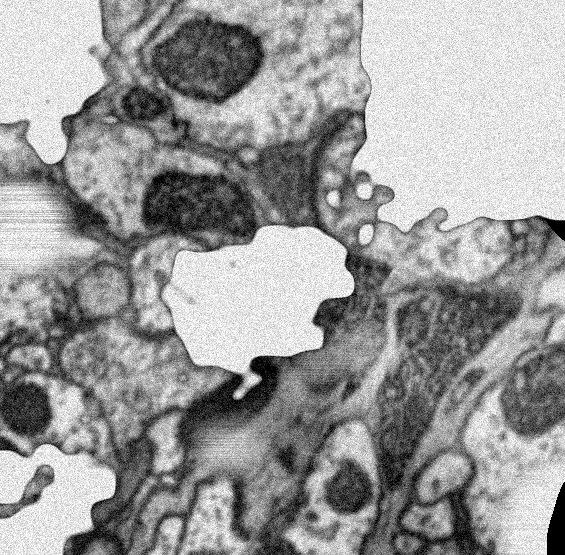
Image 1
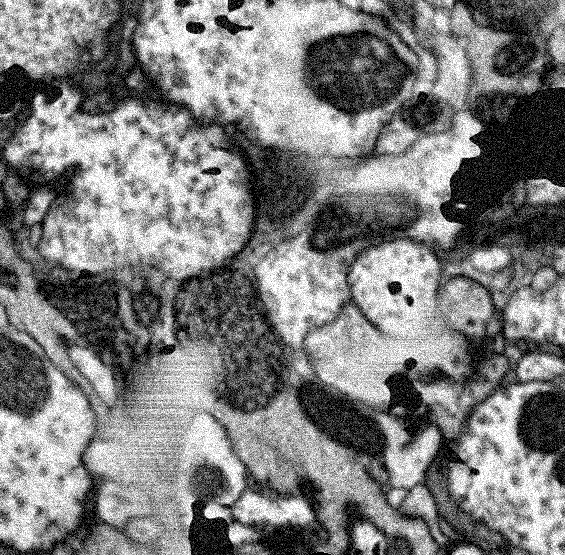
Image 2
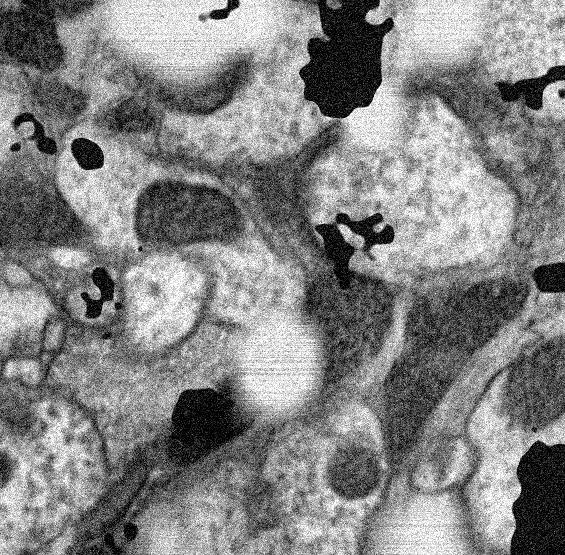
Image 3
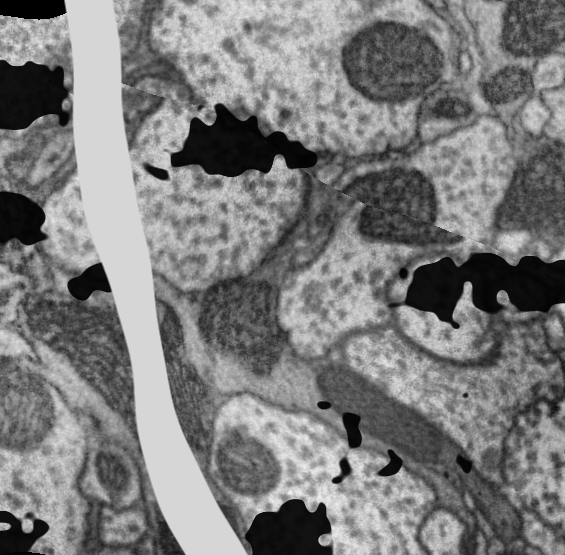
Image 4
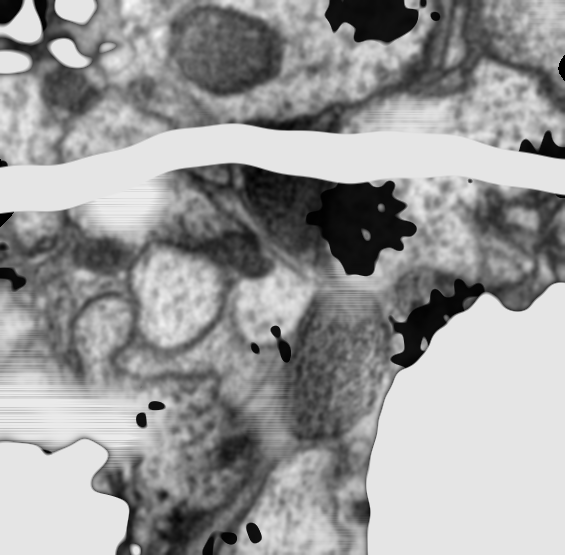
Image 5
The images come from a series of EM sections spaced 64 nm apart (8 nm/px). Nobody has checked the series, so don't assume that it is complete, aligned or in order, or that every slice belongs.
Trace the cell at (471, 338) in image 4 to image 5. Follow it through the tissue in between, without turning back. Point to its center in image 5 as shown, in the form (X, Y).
(177, 292)

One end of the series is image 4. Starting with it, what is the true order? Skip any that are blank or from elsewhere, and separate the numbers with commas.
4, 3, 1, 2, 5

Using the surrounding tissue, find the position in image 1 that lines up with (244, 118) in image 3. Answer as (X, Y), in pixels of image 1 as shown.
(251, 106)

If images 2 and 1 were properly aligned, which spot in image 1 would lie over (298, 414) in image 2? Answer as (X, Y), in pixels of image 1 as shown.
(273, 402)

